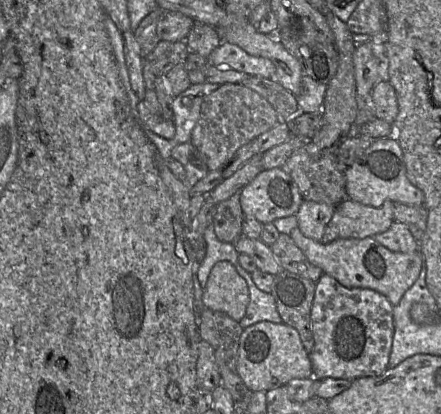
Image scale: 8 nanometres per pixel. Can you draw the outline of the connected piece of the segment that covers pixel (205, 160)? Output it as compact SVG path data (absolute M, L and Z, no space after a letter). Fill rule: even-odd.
M222 84L203 99L191 143L208 172L222 169L236 152L278 124L270 103L242 84Z

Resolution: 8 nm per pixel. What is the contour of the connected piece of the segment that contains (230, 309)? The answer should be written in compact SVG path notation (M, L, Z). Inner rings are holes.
M228 262L217 263L211 270L206 286L203 289L203 306L212 311L223 312L239 322L245 316L249 300L248 286L235 268Z

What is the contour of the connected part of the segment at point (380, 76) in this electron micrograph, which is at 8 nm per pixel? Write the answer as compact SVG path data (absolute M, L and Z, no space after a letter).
M364 43L362 45L357 45L353 52L353 65L354 65L354 78L356 83L356 95L358 109L360 106L365 104L365 100L370 99L371 91L374 85L380 80L387 80L387 69L384 73L384 68L380 60L375 57L372 52L370 43Z

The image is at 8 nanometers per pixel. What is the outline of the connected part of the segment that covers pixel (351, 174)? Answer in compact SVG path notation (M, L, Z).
M380 138L364 151L345 170L347 199L364 205L379 207L385 201L412 206L423 206L424 195L406 176L402 149L398 141Z

